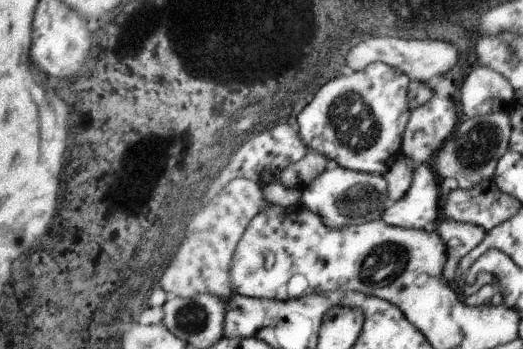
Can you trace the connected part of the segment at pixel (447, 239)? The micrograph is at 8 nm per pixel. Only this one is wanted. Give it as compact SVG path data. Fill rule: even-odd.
M439 221L439 227L437 227L437 237L443 241L443 245L445 245L445 265L443 265L443 269L441 269L441 277L443 277L443 281L447 283L447 287L453 291L453 293L457 293L457 297L459 297L459 301L463 303L463 305L467 305L467 307L477 307L477 305L489 305L489 301L491 301L491 297L495 295L495 281L493 281L493 277L489 275L489 273L477 273L477 281L473 283L473 285L459 285L455 279L453 279L453 275L455 275L455 269L457 269L457 263L461 261L461 257L465 257L467 253L473 253L473 249L477 249L477 245L479 245L479 241L483 239L483 235L485 235L485 231L481 229L481 227L477 227L477 225L471 225L471 223L455 223L455 221Z

